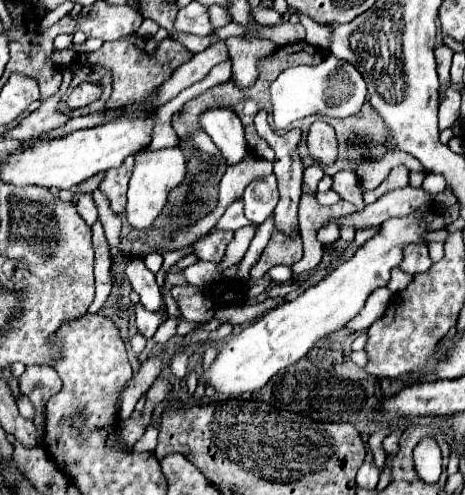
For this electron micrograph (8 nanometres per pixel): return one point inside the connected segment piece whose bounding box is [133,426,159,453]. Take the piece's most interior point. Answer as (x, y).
(148, 442)

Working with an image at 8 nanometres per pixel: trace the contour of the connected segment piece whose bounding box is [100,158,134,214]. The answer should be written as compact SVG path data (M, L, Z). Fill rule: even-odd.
M126 158L122 166L116 170L108 170L104 182L100 184L100 190L108 196L112 210L116 214L122 214L127 205L127 189L134 168L134 158Z

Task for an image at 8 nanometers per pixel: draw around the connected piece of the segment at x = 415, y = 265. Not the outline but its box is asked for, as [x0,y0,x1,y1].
[400,242,432,274]

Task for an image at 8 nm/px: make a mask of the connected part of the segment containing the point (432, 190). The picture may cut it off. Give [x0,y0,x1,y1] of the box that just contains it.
[422,174,446,196]

